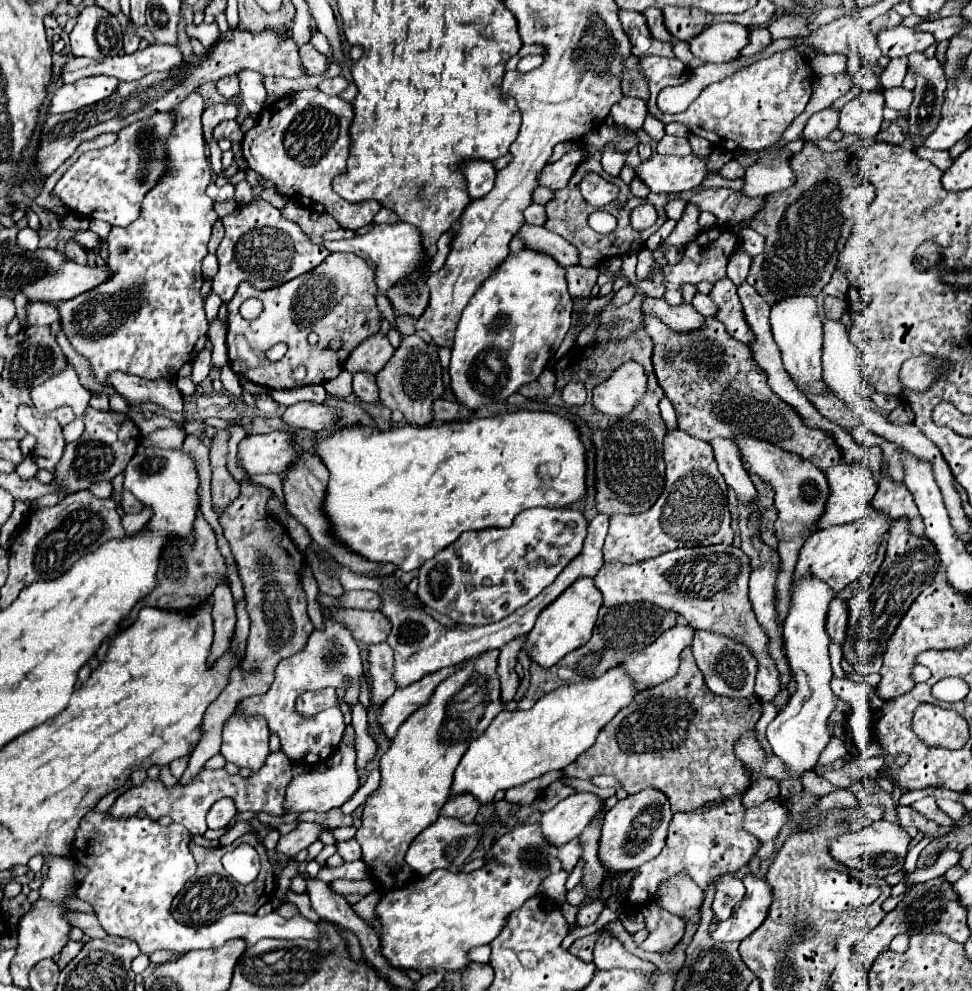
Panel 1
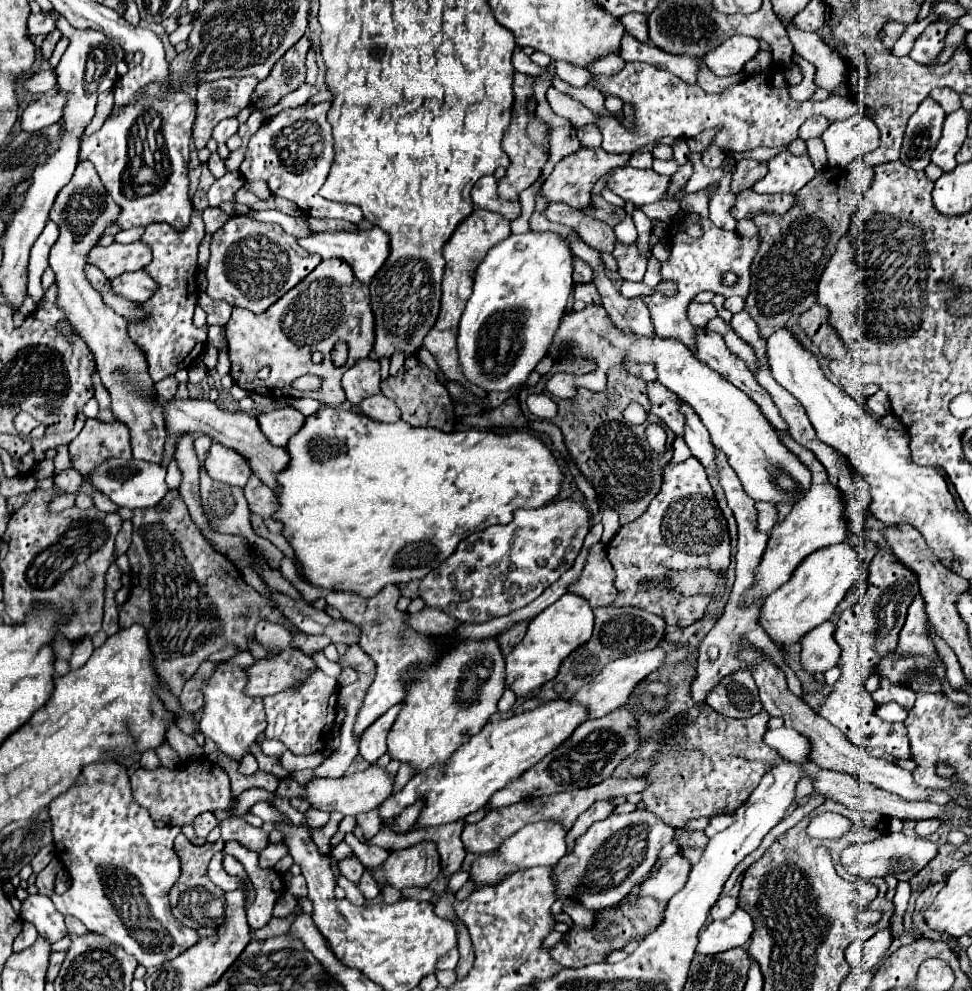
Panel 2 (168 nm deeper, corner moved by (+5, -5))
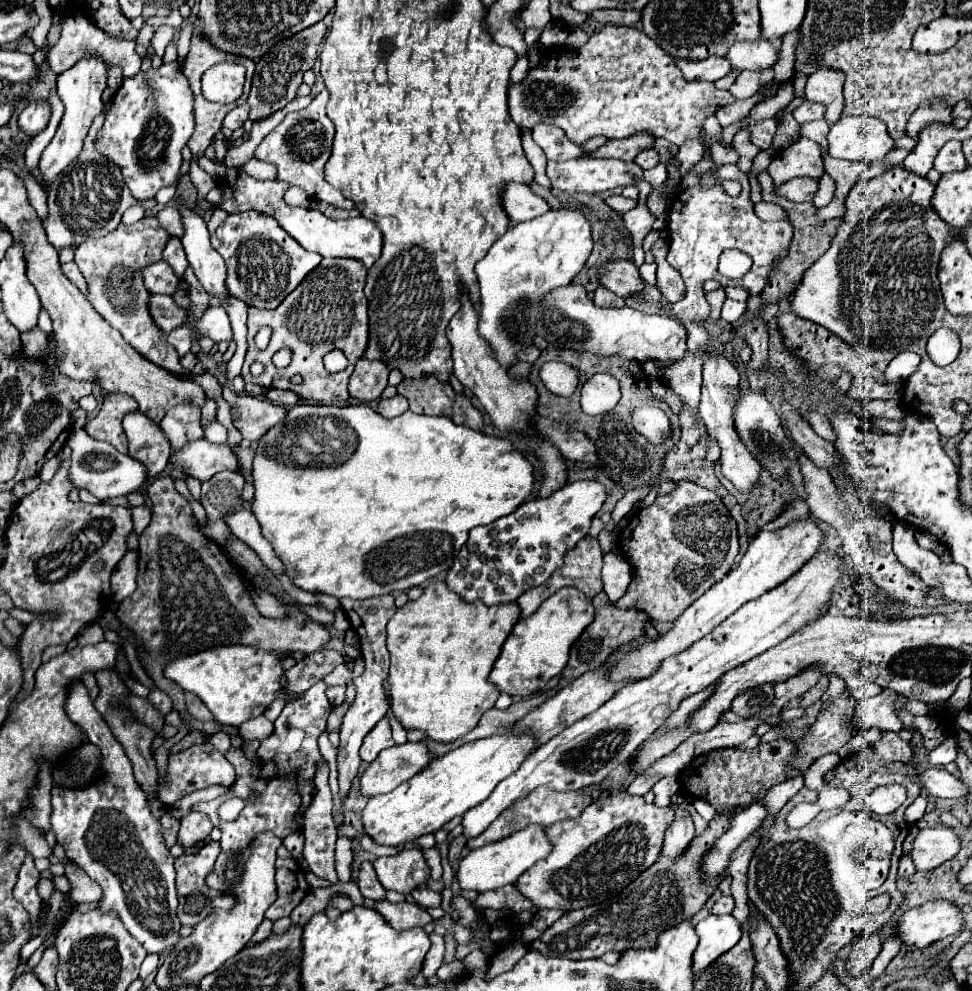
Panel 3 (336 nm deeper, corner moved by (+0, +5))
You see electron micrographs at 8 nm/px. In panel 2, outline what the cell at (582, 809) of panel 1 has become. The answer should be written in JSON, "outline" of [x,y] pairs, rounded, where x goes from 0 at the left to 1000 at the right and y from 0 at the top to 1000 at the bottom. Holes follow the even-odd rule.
{"outline":[[[553,829],[539,834],[537,838],[533,838],[533,842],[516,850],[516,854],[508,862],[492,864],[484,874],[484,888],[490,894],[506,894],[533,878],[541,878],[549,874],[568,874],[570,870],[574,870],[574,866],[582,862],[580,846],[582,846],[582,838],[578,838],[578,834],[574,834],[572,829]]]}

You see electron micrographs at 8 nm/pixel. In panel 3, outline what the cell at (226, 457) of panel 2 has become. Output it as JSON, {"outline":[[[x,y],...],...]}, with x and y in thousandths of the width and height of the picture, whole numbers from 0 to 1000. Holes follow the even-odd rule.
{"outline":[[[213,442],[194,446],[186,456],[176,460],[176,466],[190,478],[211,486],[229,474],[244,474],[244,462],[236,450],[219,448]]]}

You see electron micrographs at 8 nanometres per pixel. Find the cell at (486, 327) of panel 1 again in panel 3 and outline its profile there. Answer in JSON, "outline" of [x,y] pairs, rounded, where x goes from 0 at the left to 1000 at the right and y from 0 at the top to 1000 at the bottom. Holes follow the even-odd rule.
{"outline":[[[565,212],[542,224],[526,228],[501,258],[491,264],[489,274],[495,289],[495,313],[491,319],[493,339],[505,347],[509,363],[517,369],[532,365],[534,355],[544,351],[552,339],[552,317],[559,299],[571,291],[587,287],[600,272],[610,250],[608,228],[594,212]]]}

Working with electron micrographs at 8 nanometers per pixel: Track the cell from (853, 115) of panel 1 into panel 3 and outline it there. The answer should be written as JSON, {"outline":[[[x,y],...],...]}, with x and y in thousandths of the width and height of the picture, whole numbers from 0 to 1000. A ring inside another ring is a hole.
{"outline":[[[865,117],[853,129],[853,157],[902,163],[919,149],[908,123],[898,117]]]}

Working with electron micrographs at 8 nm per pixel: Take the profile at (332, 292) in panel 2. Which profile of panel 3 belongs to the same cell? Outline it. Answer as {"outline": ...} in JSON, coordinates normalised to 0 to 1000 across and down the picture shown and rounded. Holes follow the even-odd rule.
{"outline":[[[332,260],[328,270],[324,270],[324,274],[320,274],[320,279],[316,279],[316,283],[312,283],[312,287],[308,287],[308,291],[303,291],[303,295],[299,295],[291,303],[291,307],[287,307],[287,311],[283,313],[256,311],[256,323],[254,323],[256,353],[248,375],[250,383],[273,392],[301,394],[306,398],[312,398],[312,402],[330,408],[347,408],[347,410],[351,410],[351,406],[355,408],[359,402],[357,396],[359,379],[365,371],[365,365],[373,359],[378,351],[380,319],[378,319],[378,301],[373,297],[376,281],[378,281],[378,272],[373,270],[373,266],[369,266],[369,262]],[[269,329],[281,331],[279,347],[273,353],[264,353],[260,345],[260,339]],[[289,351],[297,351],[301,355],[299,367],[295,371],[285,371],[279,363],[281,357]],[[343,351],[349,351],[359,363],[359,369],[353,375],[345,375],[345,377],[336,375],[332,369],[332,359]],[[262,363],[275,371],[275,379],[258,379],[256,369]],[[301,377],[310,377],[312,385],[301,387],[299,385]],[[273,383],[281,383],[281,385],[273,385]]]}

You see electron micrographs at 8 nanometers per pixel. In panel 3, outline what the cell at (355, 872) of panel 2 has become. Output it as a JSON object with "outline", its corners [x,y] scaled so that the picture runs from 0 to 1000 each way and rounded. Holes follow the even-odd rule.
{"outline":[[[380,868],[371,870],[369,872],[369,882],[367,882],[367,894],[371,898],[371,902],[376,906],[382,906],[382,908],[392,908],[396,906],[396,898],[392,896],[388,884],[386,884],[386,878],[382,874]]]}

